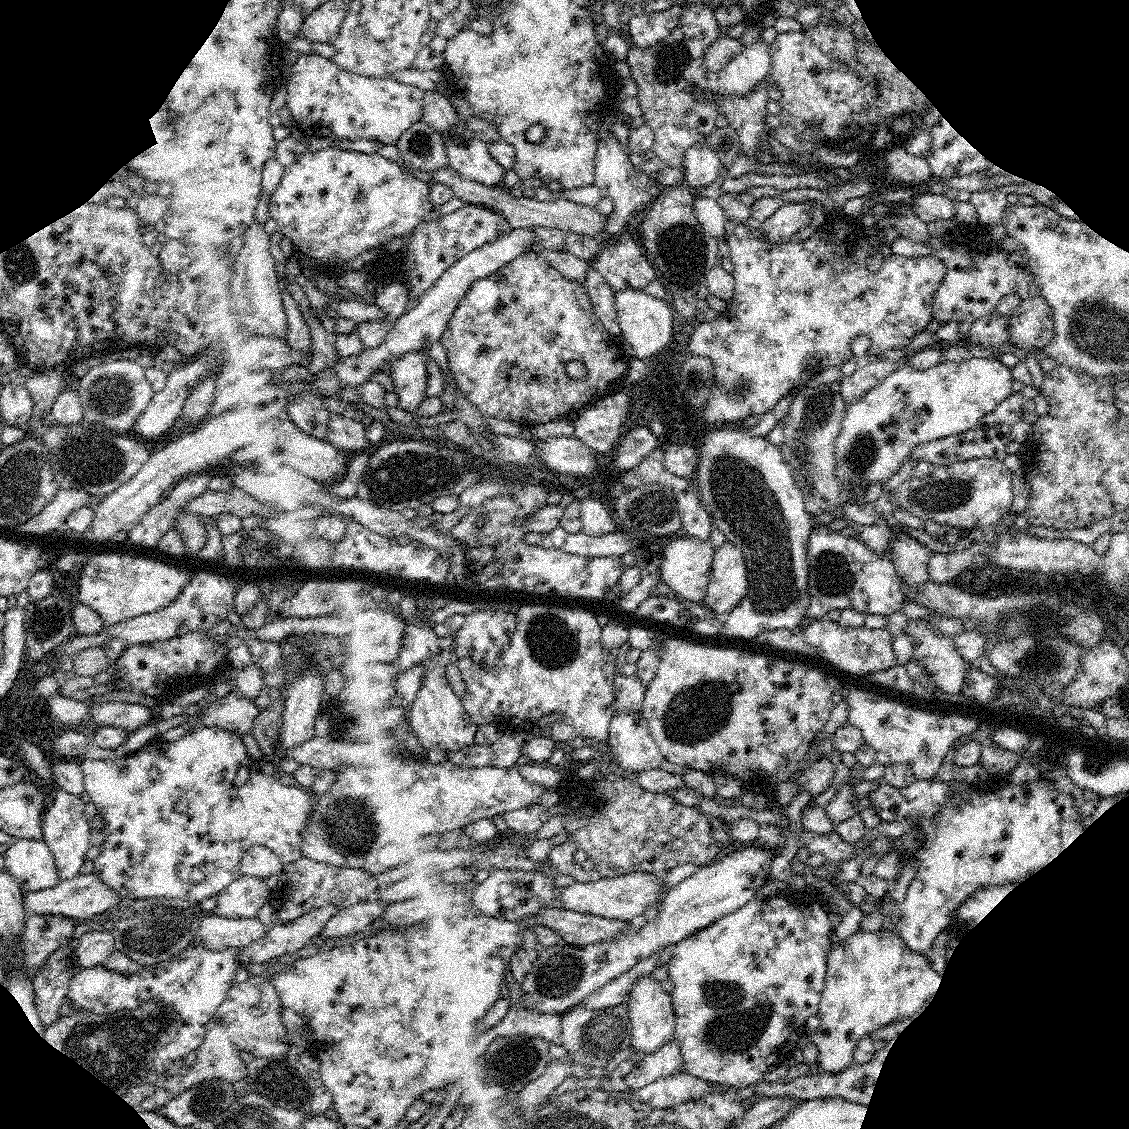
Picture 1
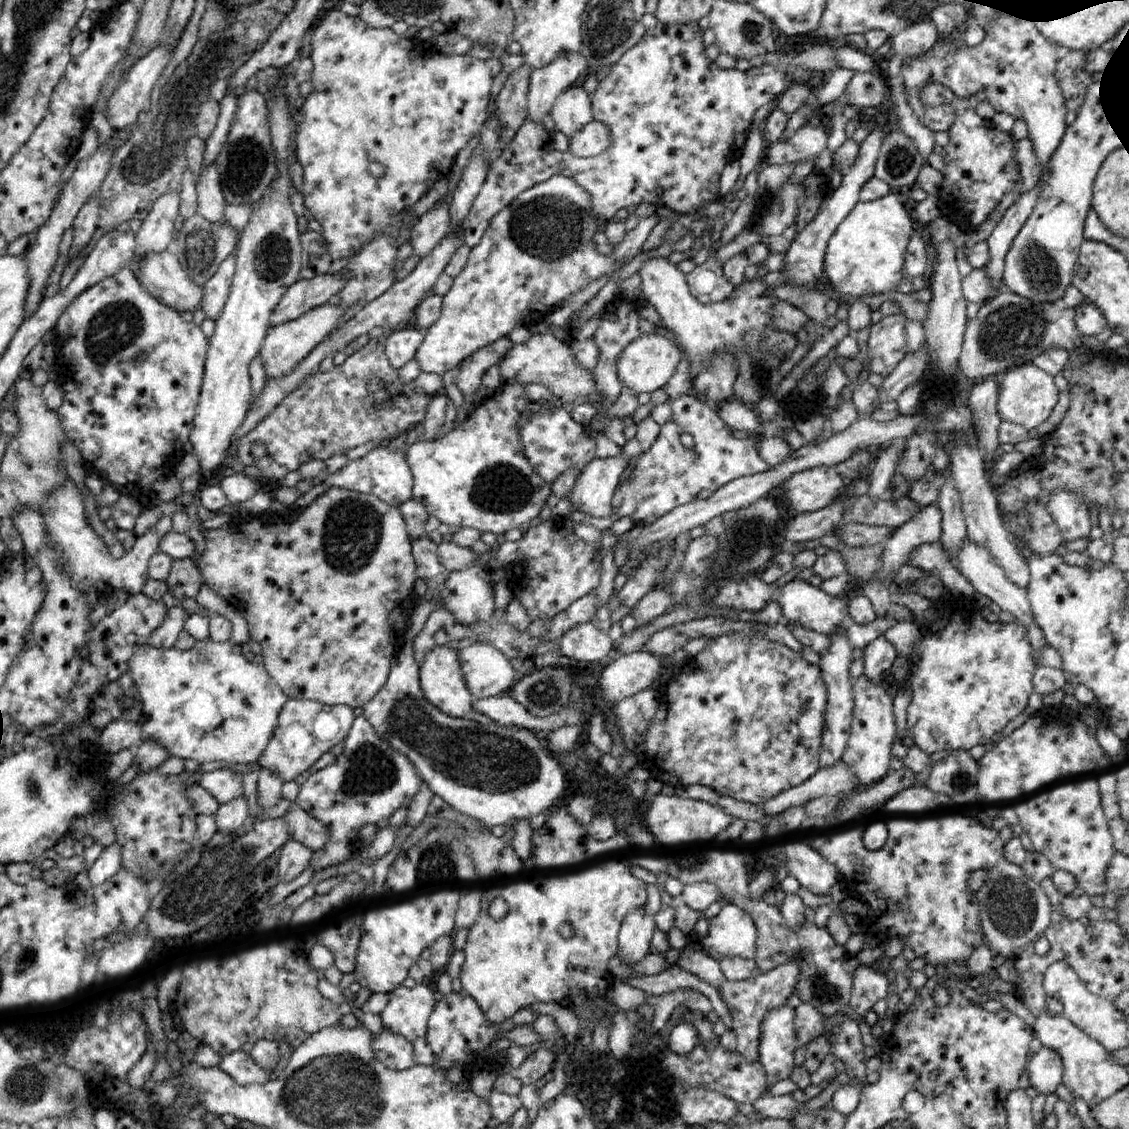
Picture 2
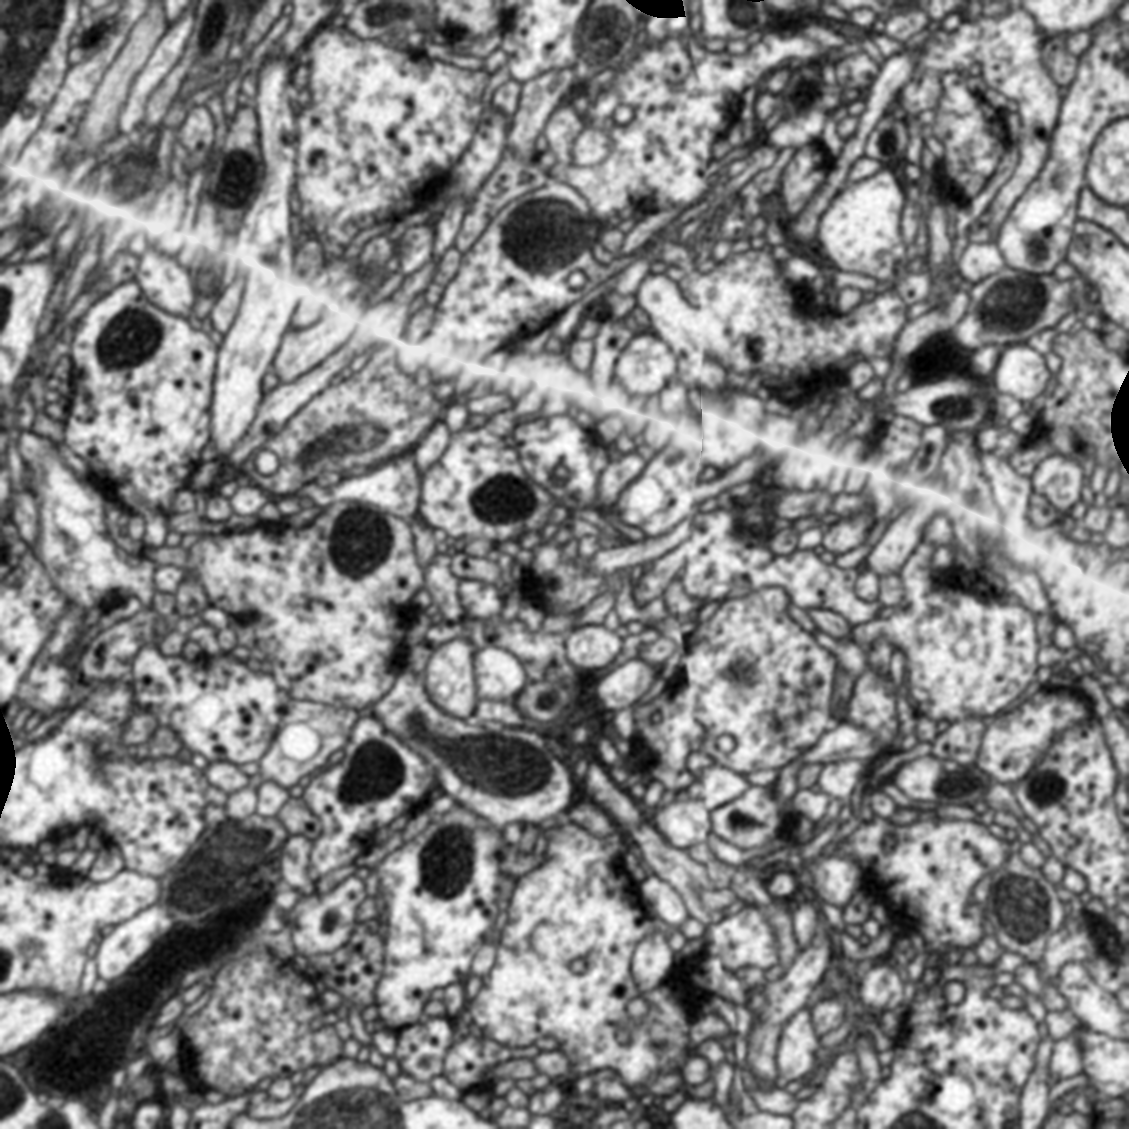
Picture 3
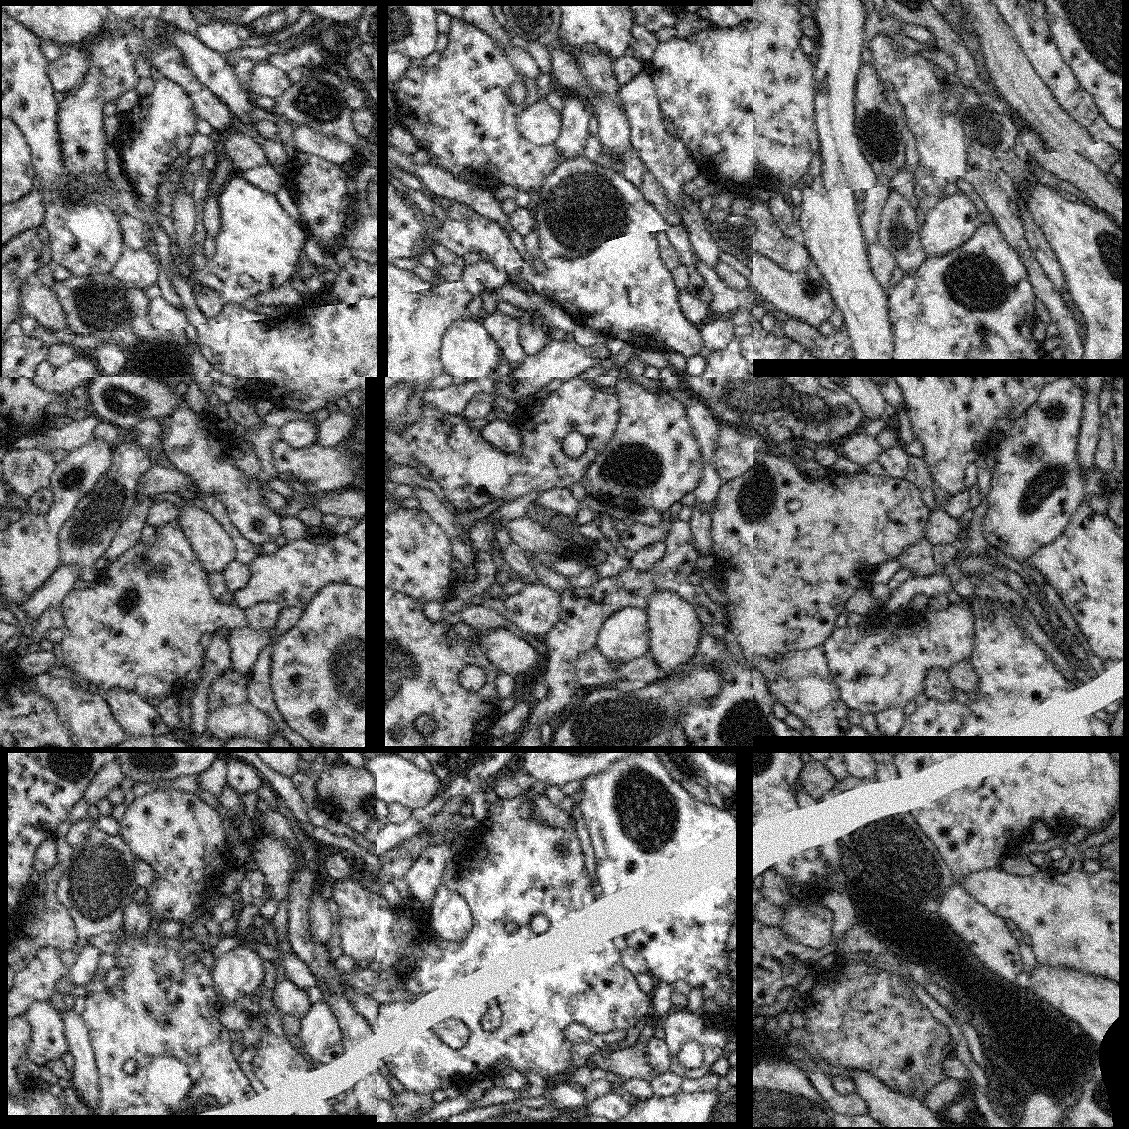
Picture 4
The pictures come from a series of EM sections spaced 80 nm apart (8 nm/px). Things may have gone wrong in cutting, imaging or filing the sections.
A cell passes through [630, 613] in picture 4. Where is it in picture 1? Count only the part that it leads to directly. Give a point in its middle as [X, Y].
[685, 565]

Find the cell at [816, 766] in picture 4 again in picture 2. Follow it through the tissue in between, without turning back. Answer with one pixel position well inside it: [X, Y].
[312, 833]

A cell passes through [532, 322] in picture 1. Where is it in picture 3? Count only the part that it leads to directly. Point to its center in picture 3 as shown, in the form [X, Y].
[750, 672]

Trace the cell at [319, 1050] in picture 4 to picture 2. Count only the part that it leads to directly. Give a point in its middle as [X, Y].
[777, 1042]

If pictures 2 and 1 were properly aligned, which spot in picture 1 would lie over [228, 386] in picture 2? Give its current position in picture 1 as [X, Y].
[680, 909]

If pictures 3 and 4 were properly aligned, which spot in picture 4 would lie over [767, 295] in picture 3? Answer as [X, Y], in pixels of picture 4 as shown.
[340, 315]

